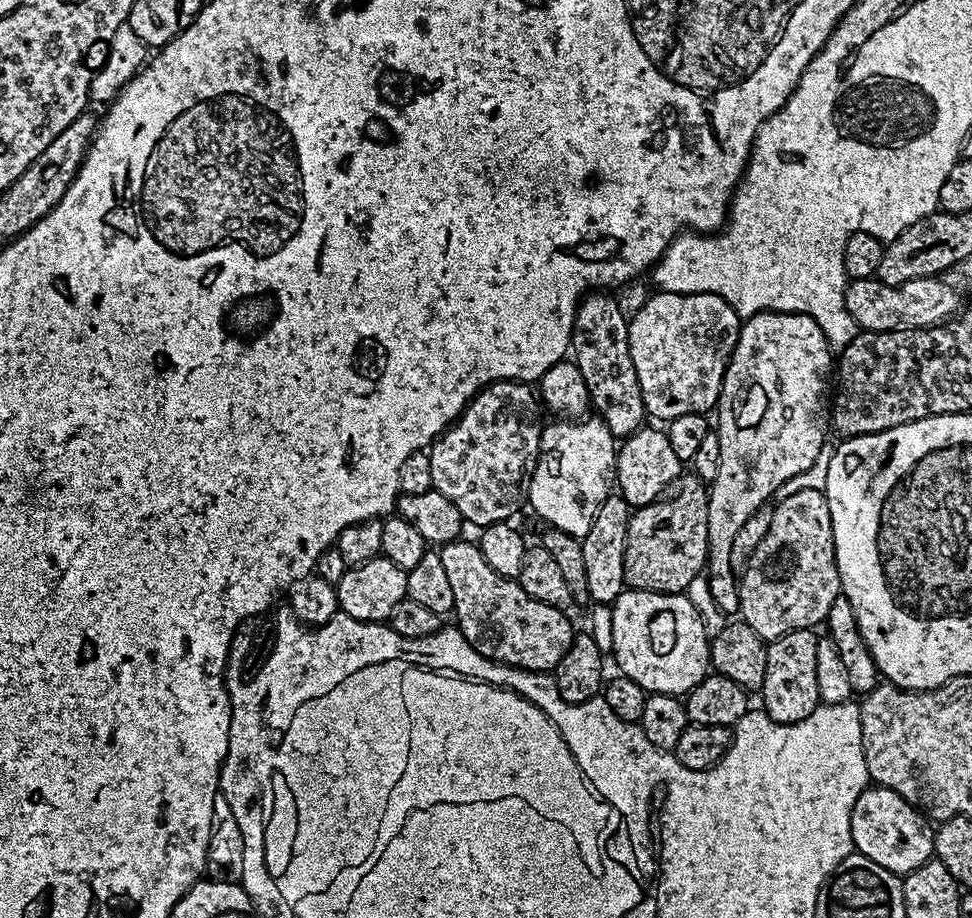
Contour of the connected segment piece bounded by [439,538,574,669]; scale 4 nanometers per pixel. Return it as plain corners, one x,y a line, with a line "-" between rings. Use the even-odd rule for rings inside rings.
467,538
452,540
449,544
443,545
439,549
442,558
442,567
446,570
446,578
450,582
450,587
454,589
454,606
452,612
456,616
455,623
460,628
462,634
468,635
477,646
476,653
485,656
487,660
499,657
500,660
515,664
525,664
528,668
549,668
556,669
558,662
562,662
562,654
570,650
574,627
568,621
568,612
563,608
546,606
546,602
538,602
522,590
519,579
511,580
494,570
482,558
482,550
479,543
472,544

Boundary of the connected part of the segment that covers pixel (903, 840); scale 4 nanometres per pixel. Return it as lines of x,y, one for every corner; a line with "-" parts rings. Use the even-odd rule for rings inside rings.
869,786
864,789
858,802
854,802
850,818
852,847
859,855
870,858
870,862
878,862
878,866
903,878
933,859
933,833
927,832
924,824
926,825
926,820
920,811
898,794
894,794
894,790

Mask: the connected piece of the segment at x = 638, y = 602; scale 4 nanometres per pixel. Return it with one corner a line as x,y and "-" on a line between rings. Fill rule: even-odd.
621,592
612,609
612,650
619,675
638,682
644,691
683,697
709,675
710,638
687,595
666,592

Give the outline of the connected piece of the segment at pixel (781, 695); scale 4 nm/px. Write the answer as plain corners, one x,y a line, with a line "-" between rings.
799,628
787,632
768,644
762,708
775,724
802,722
802,718
810,718
810,714
820,707
817,663
818,636
813,629

